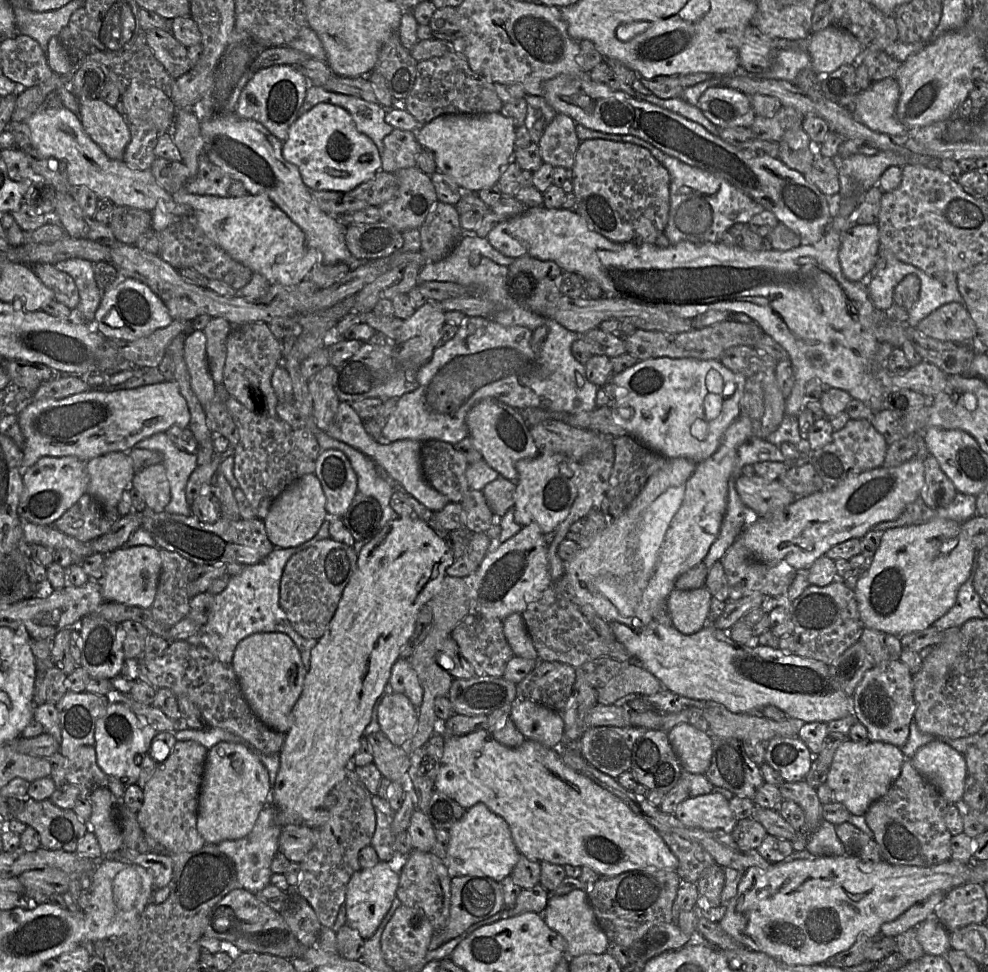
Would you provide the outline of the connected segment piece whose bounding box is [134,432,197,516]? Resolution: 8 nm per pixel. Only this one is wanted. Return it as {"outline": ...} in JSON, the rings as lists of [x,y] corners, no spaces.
{"outline":[[[156,433],[137,442],[134,448],[158,451],[162,454],[170,484],[171,500],[165,511],[179,515],[192,515],[186,500],[186,486],[191,473],[197,467],[197,454],[190,454],[178,449],[164,433]]]}

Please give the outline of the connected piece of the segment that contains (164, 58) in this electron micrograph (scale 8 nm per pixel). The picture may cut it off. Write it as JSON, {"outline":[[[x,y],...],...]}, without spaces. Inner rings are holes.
{"outline":[[[146,30],[146,44],[174,80],[191,69],[187,47],[178,42],[171,32]]]}

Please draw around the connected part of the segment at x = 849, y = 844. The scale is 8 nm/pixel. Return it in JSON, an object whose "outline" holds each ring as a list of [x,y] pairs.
{"outline":[[[846,822],[835,826],[836,833],[842,842],[846,855],[865,862],[880,862],[883,859],[877,842],[853,824]]]}

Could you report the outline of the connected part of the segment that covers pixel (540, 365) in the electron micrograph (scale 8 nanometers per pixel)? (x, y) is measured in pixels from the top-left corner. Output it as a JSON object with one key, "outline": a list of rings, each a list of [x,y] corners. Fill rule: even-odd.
{"outline":[[[465,317],[455,336],[441,343],[431,359],[419,368],[417,387],[397,399],[394,411],[381,429],[388,443],[398,440],[439,440],[455,445],[469,436],[466,416],[479,401],[491,398],[517,410],[540,408],[554,412],[593,411],[598,386],[586,377],[583,364],[571,353],[578,334],[548,319],[545,343],[539,352],[531,347],[533,331],[503,326],[491,318]]]}

